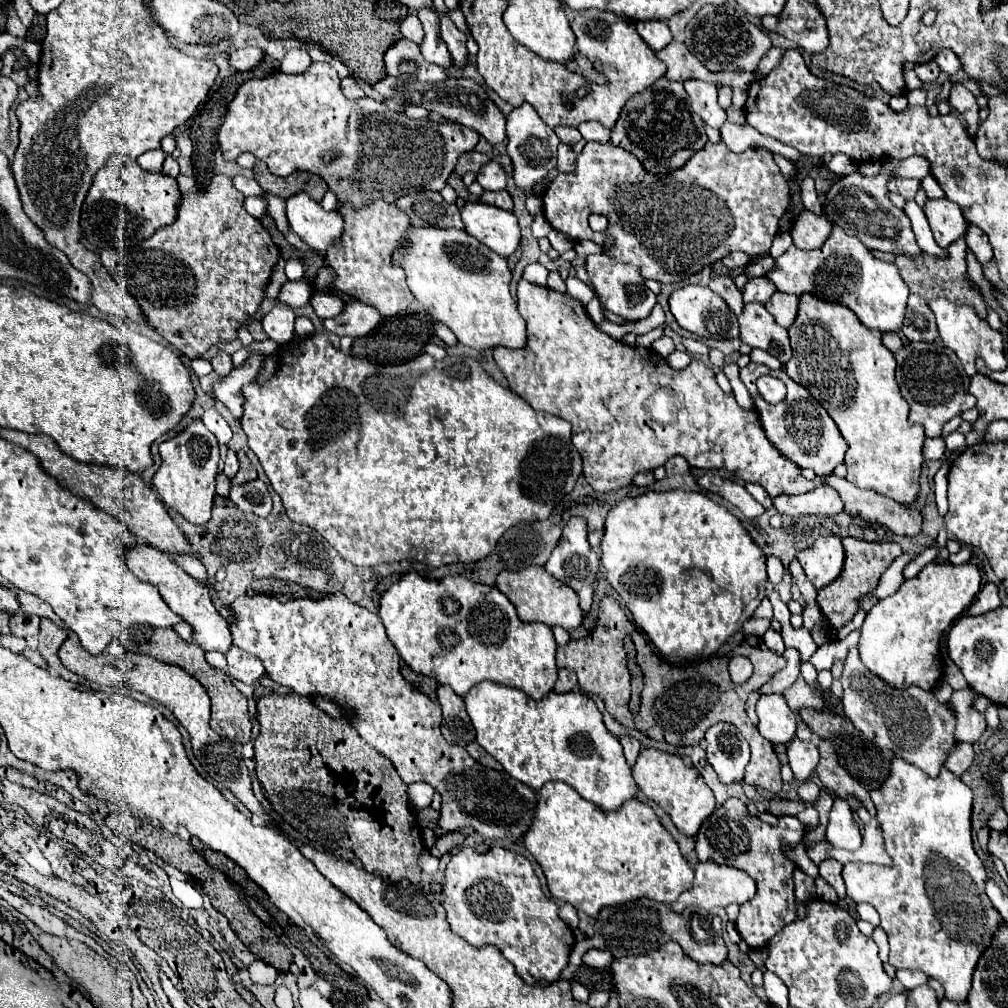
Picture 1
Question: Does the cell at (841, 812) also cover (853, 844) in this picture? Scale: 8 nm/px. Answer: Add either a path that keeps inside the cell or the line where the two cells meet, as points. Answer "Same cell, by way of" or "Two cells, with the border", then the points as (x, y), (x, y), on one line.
Same cell, by way of (846, 828)

